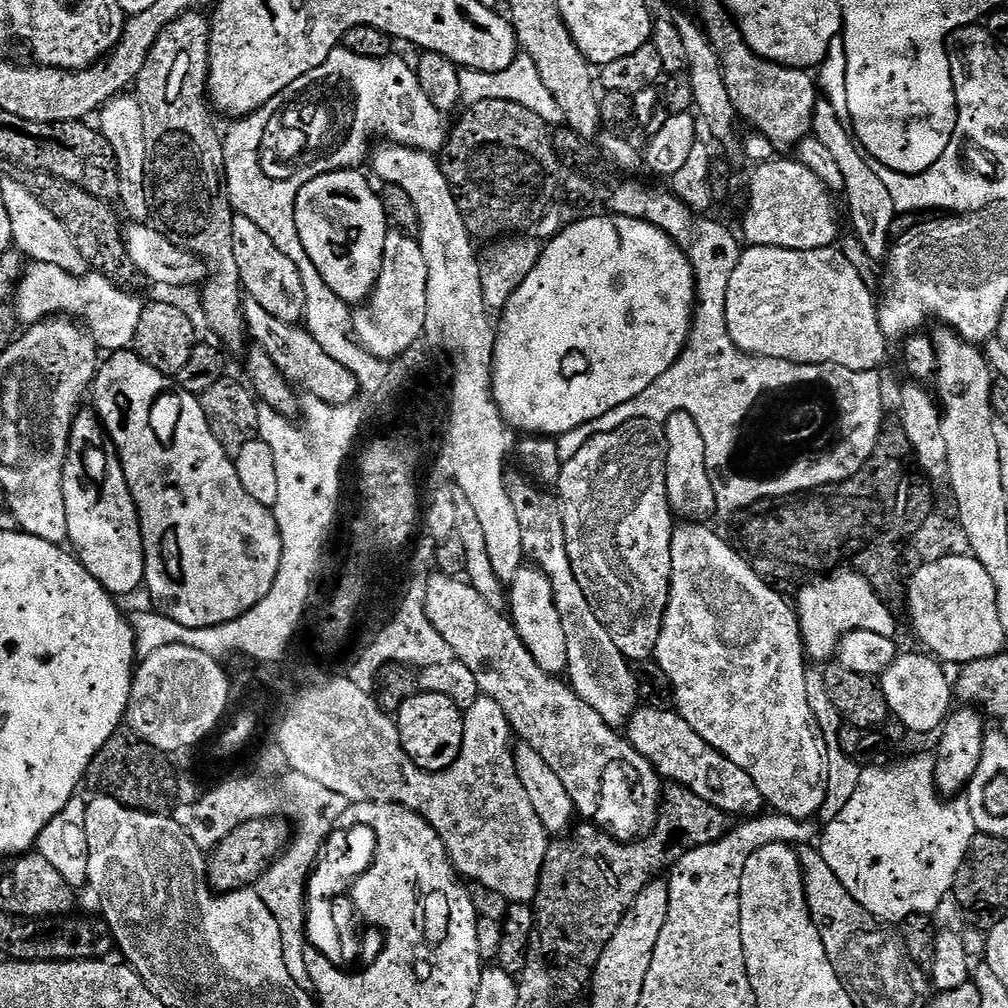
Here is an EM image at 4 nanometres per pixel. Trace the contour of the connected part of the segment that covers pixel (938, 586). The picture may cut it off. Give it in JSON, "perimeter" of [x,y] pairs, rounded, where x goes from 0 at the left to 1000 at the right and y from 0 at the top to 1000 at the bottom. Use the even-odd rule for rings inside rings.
{"perimeter":[[[967,552],[938,553],[911,563],[901,579],[901,607],[910,633],[928,654],[940,661],[955,661],[997,646],[998,628],[990,613],[988,586]]]}

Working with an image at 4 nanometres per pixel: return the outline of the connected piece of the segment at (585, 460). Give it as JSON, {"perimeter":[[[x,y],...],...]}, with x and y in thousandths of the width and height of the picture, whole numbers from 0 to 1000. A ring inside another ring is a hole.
{"perimeter":[[[628,419],[618,421],[609,427],[595,430],[585,435],[569,450],[569,454],[559,457],[554,483],[556,482],[556,492],[554,499],[560,513],[560,533],[562,534],[562,550],[567,559],[567,568],[585,601],[585,605],[593,613],[593,617],[601,625],[605,637],[615,647],[616,651],[624,657],[639,655],[648,650],[651,646],[651,637],[655,628],[655,621],[659,616],[659,602],[663,599],[663,574],[667,571],[667,555],[665,546],[667,545],[667,526],[669,523],[669,511],[666,502],[663,501],[661,484],[660,445],[656,438],[651,438],[648,426],[642,420]]]}

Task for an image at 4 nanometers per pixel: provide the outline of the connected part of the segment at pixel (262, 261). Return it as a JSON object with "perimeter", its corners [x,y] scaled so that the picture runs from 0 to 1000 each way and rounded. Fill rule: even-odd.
{"perimeter":[[[235,213],[230,219],[232,236],[232,256],[236,260],[238,281],[241,289],[251,298],[255,298],[272,315],[283,317],[285,321],[294,321],[302,313],[302,291],[298,287],[298,269],[268,240],[267,234],[248,216]]]}

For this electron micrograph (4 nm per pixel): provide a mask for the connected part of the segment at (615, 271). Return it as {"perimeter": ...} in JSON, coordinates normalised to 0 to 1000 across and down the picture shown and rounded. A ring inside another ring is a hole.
{"perimeter":[[[598,212],[599,214],[580,213],[580,218],[560,226],[548,239],[539,243],[533,262],[526,272],[495,311],[496,321],[492,330],[492,342],[489,349],[488,361],[488,397],[496,408],[497,415],[505,426],[520,429],[518,431],[535,431],[540,435],[555,435],[570,424],[575,424],[586,416],[595,415],[597,411],[607,407],[611,403],[617,403],[625,399],[630,392],[636,391],[637,387],[645,383],[654,372],[658,371],[664,362],[668,361],[675,350],[681,344],[681,338],[685,328],[687,308],[689,301],[690,277],[687,272],[687,265],[683,254],[673,243],[667,240],[667,236],[656,226],[642,222],[640,218],[630,218],[629,215]],[[652,294],[655,298],[663,298],[667,305],[667,311],[662,313],[657,307],[651,306],[648,310],[638,310],[631,306],[631,301],[639,302]]]}

